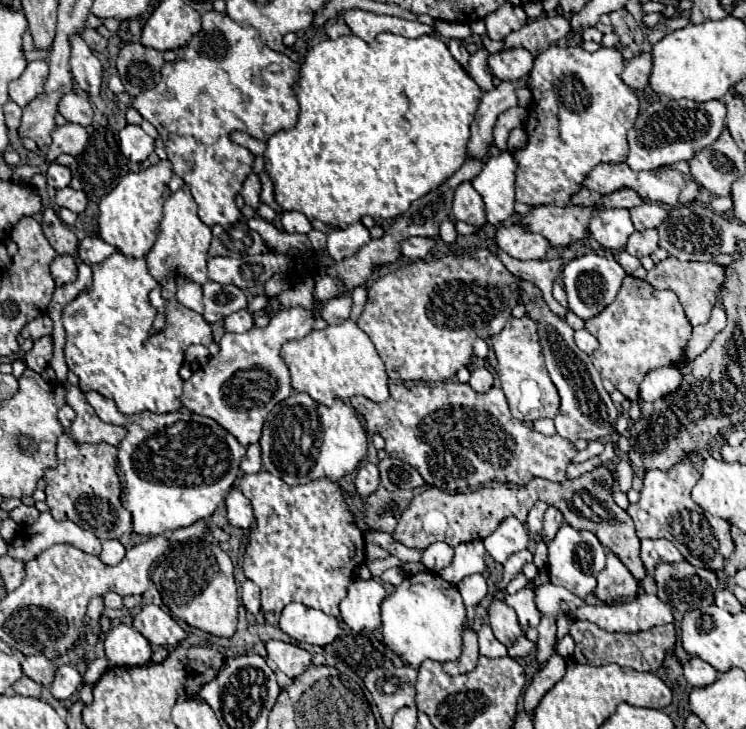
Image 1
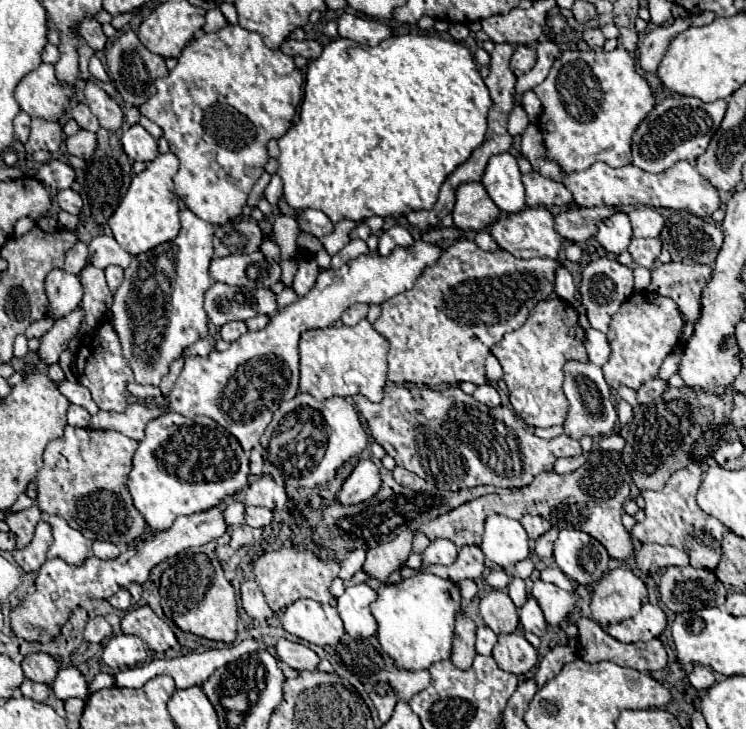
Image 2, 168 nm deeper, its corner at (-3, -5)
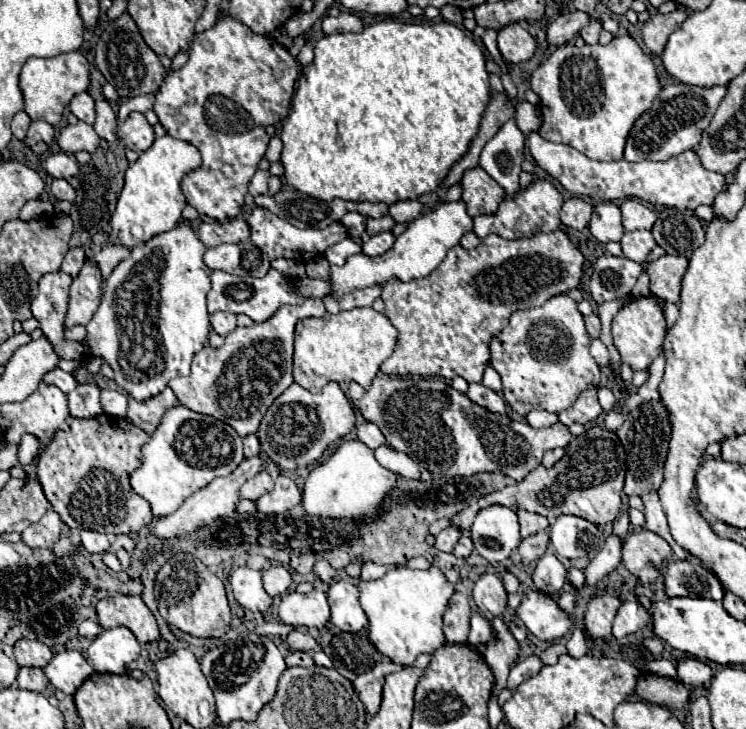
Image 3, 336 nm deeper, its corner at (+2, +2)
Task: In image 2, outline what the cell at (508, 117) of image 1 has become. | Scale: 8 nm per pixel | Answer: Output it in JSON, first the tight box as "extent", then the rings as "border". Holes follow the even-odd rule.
{"extent":[508,106,530,136],"border":[[[522,106],[514,108],[514,112],[510,112],[508,132],[510,132],[512,136],[520,136],[520,134],[528,128],[528,124],[530,124],[530,118],[528,118],[528,114],[524,112],[524,108],[522,108]]]}

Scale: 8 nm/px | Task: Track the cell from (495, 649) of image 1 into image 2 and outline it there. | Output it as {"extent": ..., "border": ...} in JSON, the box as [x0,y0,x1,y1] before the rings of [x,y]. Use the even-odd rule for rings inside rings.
{"extent":[476,626,498,656],"border":[[[480,626],[480,628],[476,630],[476,652],[478,652],[478,654],[484,654],[484,656],[490,656],[496,640],[498,640],[498,638],[496,638],[496,634],[494,634],[490,628]]]}

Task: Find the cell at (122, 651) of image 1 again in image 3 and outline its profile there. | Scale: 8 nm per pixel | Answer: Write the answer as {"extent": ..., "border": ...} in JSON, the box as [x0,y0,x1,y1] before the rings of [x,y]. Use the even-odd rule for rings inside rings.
{"extent":[87,627,141,675],"border":[[[113,627],[95,637],[87,655],[95,671],[121,675],[139,657],[139,651],[141,647],[127,627]]]}

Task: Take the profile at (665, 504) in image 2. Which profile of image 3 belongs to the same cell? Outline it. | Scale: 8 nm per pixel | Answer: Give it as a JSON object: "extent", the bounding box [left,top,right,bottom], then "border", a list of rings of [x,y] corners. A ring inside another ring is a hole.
{"extent":[641,491,691,559],"border":[[[651,491],[651,493],[647,493],[641,499],[645,503],[645,509],[643,509],[643,513],[645,513],[645,529],[649,529],[649,531],[657,533],[659,537],[663,537],[673,547],[673,551],[677,553],[679,559],[689,559],[691,555],[673,541],[669,525],[667,525],[667,517],[665,517],[663,507],[661,507],[661,501],[657,497],[657,491]]]}

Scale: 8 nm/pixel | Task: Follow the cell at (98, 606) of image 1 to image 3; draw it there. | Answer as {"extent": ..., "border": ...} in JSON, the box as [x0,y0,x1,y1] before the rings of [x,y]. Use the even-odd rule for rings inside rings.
{"extent":[79,619,101,639],"border":[[[87,619],[87,621],[83,621],[83,623],[79,625],[79,635],[87,637],[87,639],[93,639],[93,637],[97,637],[99,633],[101,633],[101,625],[99,625],[97,621],[91,621],[91,619]]]}

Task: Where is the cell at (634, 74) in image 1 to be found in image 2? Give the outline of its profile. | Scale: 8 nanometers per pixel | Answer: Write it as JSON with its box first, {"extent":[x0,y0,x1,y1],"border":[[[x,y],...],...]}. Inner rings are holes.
{"extent":[638,16,690,72],"border":[[[690,16],[678,18],[670,26],[656,26],[652,30],[648,30],[644,34],[644,40],[642,40],[642,46],[640,46],[640,58],[638,58],[642,70],[656,72],[658,64],[662,62],[662,58],[664,58],[668,46],[670,46],[670,40],[676,34],[684,32],[686,28],[690,28]]]}

